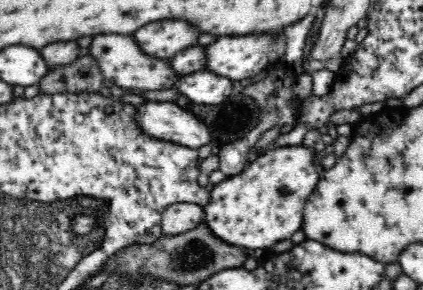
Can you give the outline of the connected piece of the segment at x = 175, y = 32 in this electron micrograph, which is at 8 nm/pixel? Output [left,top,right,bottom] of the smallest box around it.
[132,19,200,60]

